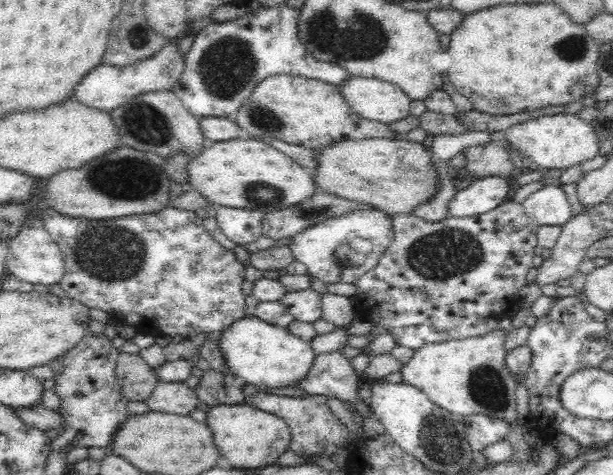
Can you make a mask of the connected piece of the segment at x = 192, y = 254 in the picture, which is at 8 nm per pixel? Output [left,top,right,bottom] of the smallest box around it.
[40,205,246,339]

